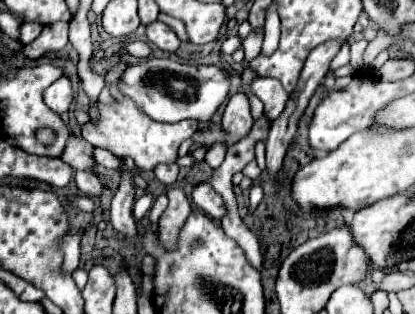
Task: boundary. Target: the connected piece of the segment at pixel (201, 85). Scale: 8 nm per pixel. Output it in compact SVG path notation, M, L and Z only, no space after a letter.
M136 59L128 65L124 71L124 77L120 77L120 85L116 89L132 99L140 111L144 111L154 121L166 121L176 123L182 119L196 119L200 123L206 123L212 119L220 103L228 95L228 73L216 65L186 65L172 59Z

